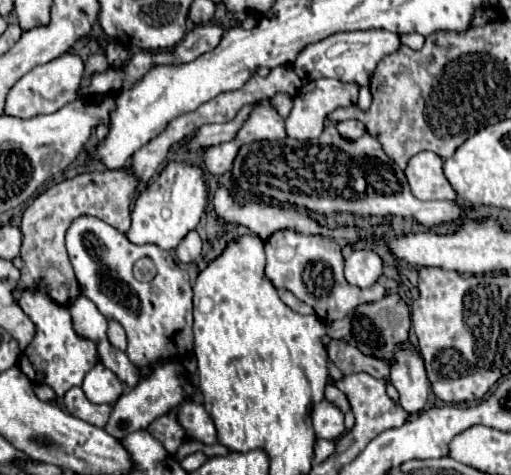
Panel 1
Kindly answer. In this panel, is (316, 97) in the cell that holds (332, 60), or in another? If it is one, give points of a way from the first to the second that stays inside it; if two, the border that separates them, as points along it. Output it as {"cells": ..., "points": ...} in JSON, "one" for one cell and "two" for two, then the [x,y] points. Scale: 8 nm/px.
{"cells":"two","points":[[303,82],[315,81],[323,78],[332,78],[339,79],[340,81],[342,81],[342,83],[355,83],[356,85],[358,85],[359,88]]}

